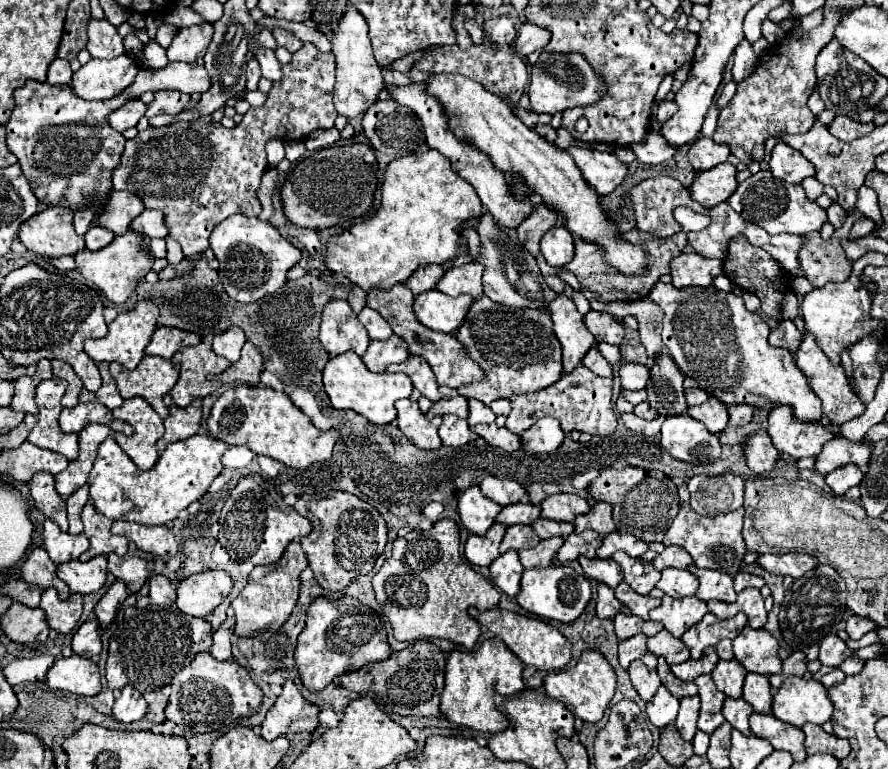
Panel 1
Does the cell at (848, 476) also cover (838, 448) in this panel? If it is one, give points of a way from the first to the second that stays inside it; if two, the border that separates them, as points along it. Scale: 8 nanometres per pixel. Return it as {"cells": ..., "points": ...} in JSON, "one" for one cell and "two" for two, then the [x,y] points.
{"cells":"two","points":[[825,476],[829,475],[829,473],[832,473],[833,471],[836,471],[839,467],[850,465],[860,467],[863,471],[865,471]]}

